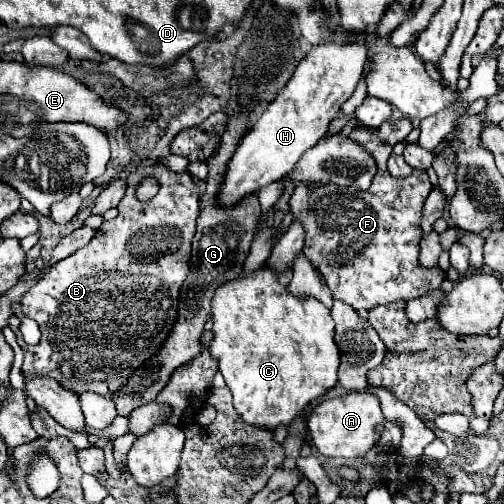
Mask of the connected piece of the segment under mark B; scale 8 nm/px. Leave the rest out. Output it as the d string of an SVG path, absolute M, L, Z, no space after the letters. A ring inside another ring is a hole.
M161 164L143 166L143 168L139 168L137 172L129 174L129 178L127 178L127 194L125 194L123 200L119 202L117 210L119 210L117 218L111 220L111 222L103 222L101 228L97 230L95 238L93 238L85 248L77 250L75 254L71 254L71 256L67 256L67 258L63 258L63 260L59 260L59 262L55 262L55 264L49 268L49 272L47 272L31 290L27 290L27 292L23 294L23 298L21 298L21 310L23 310L25 316L31 316L31 318L39 324L39 328L41 328L41 342L39 342L37 346L29 346L29 344L23 342L21 332L19 332L19 324L21 324L19 316L11 316L11 324L9 324L11 330L17 334L19 346L25 350L23 372L29 374L29 376L31 376L31 374L33 374L33 376L51 376L51 378L59 380L59 384L63 384L65 388L69 388L69 390L73 390L73 392L77 392L77 394L89 390L89 392L97 392L97 394L109 396L109 394L117 392L117 390L127 382L127 376L129 376L135 368L139 368L139 364L143 364L145 360L149 360L149 358L161 348L163 340L167 338L167 334L169 334L169 330L171 330L171 326L173 326L173 322L175 322L175 316L177 316L179 288L181 288L181 284L183 284L183 280L187 278L187 272L189 272L191 240L193 240L193 234L195 234L195 222L197 222L197 216L199 216L199 188L195 186L193 178L191 178L187 172L173 172L173 170L169 170L169 168L161 166ZM147 176L151 176L151 178L155 178L155 180L159 182L159 192L155 194L153 200L141 202L141 200L135 198L135 190L137 190L139 182L141 182L143 178L147 178Z

